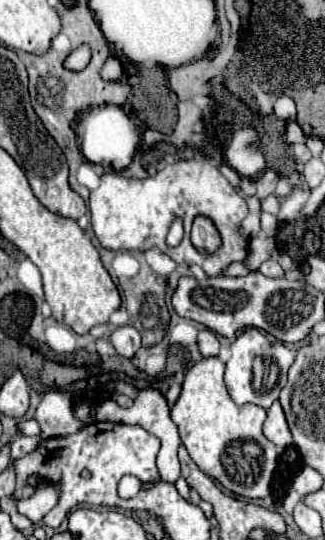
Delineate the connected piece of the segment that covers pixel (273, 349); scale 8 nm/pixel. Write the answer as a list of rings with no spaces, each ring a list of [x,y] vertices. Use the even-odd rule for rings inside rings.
[[[251,327],[245,329],[245,332],[231,344],[231,358],[227,360],[227,370],[225,370],[225,386],[227,386],[233,402],[235,404],[247,404],[247,402],[251,402],[251,404],[257,404],[257,406],[269,410],[271,404],[279,398],[279,392],[285,386],[285,382],[287,382],[287,370],[293,364],[293,360],[295,360],[295,352],[291,348],[287,348],[283,342],[269,342],[264,332],[257,328]],[[255,356],[273,356],[275,362],[279,364],[279,382],[273,386],[273,390],[263,392],[263,394],[253,390],[251,364],[253,364]]]

